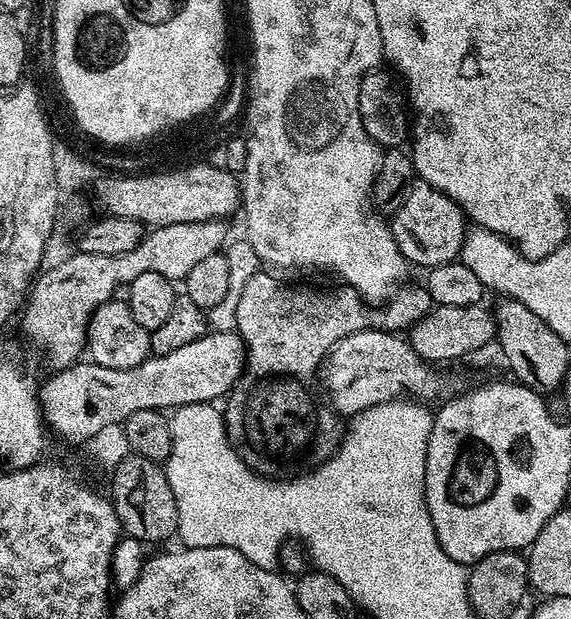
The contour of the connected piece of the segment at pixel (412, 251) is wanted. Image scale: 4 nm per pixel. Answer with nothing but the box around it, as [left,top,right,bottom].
[389,182,468,270]

